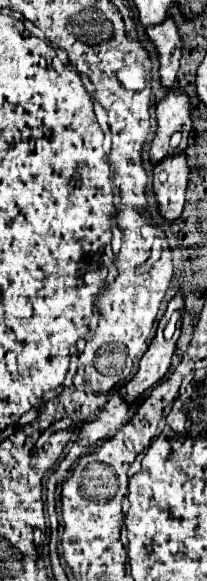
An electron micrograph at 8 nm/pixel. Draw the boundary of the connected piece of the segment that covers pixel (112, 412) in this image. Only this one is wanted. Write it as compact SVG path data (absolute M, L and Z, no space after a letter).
M113 394L105 408L101 410L99 418L87 426L81 426L81 440L85 436L85 442L97 442L111 438L127 420L129 404L121 398L121 394Z

